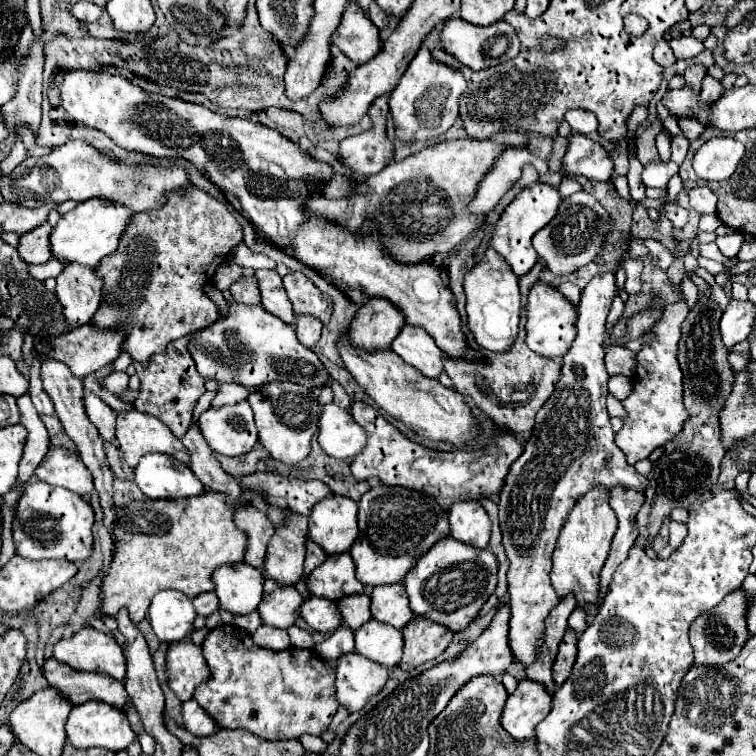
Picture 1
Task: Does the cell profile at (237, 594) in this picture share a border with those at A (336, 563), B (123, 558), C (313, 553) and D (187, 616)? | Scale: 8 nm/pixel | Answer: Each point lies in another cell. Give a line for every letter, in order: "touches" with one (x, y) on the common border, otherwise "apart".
A: apart
B: touches (220, 566)
C: apart
D: apart

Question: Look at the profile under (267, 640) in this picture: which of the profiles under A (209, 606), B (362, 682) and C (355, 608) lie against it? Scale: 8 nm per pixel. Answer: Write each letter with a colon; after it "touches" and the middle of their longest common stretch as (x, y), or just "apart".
A: apart
B: apart
C: apart

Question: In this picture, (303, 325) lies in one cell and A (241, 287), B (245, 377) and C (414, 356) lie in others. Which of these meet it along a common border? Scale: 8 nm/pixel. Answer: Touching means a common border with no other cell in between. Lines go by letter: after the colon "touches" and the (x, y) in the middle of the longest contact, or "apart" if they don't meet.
A: apart
B: touches (299, 339)
C: apart

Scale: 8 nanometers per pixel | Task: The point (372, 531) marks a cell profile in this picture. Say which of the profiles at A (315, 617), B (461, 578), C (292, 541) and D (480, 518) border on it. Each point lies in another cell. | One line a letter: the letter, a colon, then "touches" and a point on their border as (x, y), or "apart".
A: apart
B: touches (423, 555)
C: apart
D: touches (448, 521)

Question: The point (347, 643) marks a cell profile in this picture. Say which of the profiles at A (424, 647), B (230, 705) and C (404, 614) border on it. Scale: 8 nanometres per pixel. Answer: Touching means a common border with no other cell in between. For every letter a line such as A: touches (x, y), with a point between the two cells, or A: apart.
A: apart
B: touches (318, 654)
C: apart

